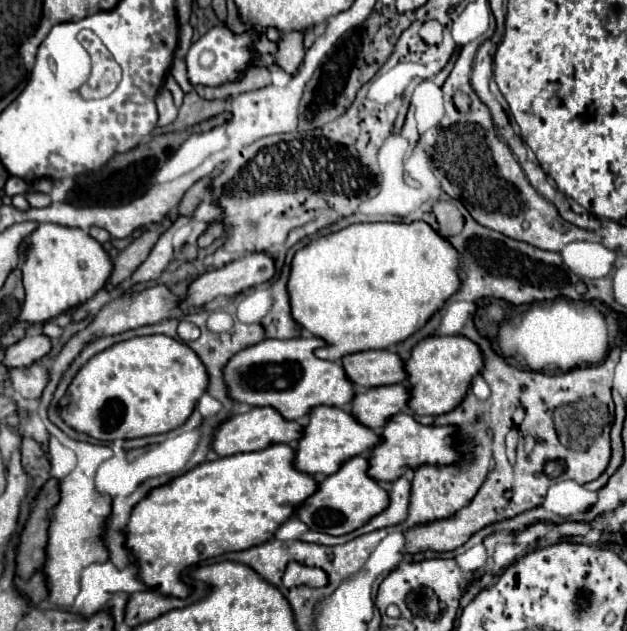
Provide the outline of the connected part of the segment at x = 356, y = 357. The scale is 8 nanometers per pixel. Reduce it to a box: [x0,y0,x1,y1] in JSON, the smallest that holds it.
[341,350,405,386]

